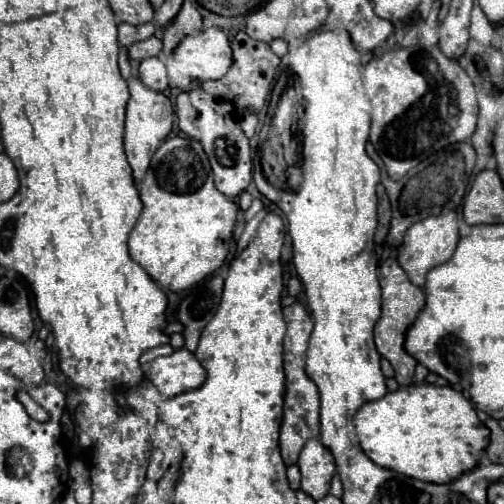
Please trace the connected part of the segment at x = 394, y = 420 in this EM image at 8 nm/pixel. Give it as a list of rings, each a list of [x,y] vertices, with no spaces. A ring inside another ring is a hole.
[[[405,385],[397,387],[393,391],[387,391],[383,397],[365,401],[361,409],[357,409],[353,417],[355,433],[359,439],[361,451],[379,467],[393,469],[397,473],[421,479],[421,481],[435,481],[435,483],[445,483],[459,473],[473,469],[477,465],[479,453],[487,445],[487,429],[483,423],[479,423],[476,410],[471,407],[471,403],[451,387],[441,387],[441,385]]]

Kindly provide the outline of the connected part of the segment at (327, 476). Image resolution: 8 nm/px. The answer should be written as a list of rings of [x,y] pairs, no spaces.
[[[309,441],[303,447],[297,465],[301,469],[301,491],[305,495],[313,497],[313,501],[329,495],[329,483],[335,471],[335,463],[331,453],[319,441]]]

